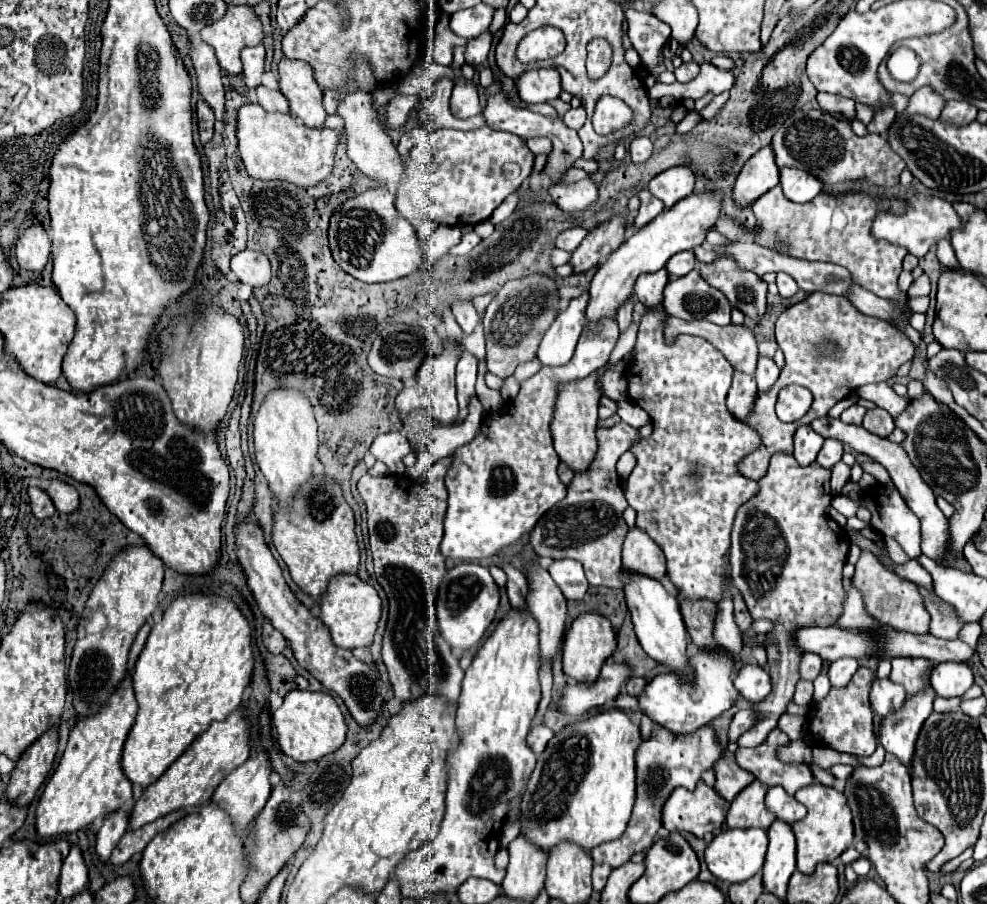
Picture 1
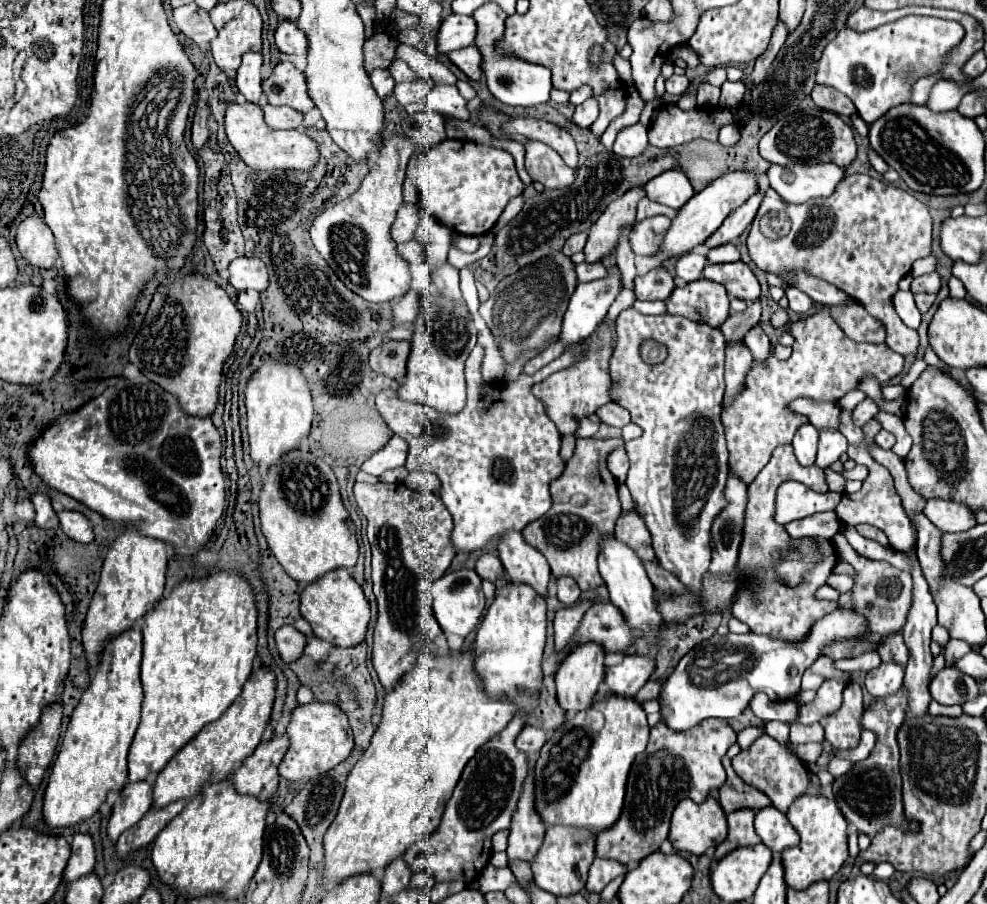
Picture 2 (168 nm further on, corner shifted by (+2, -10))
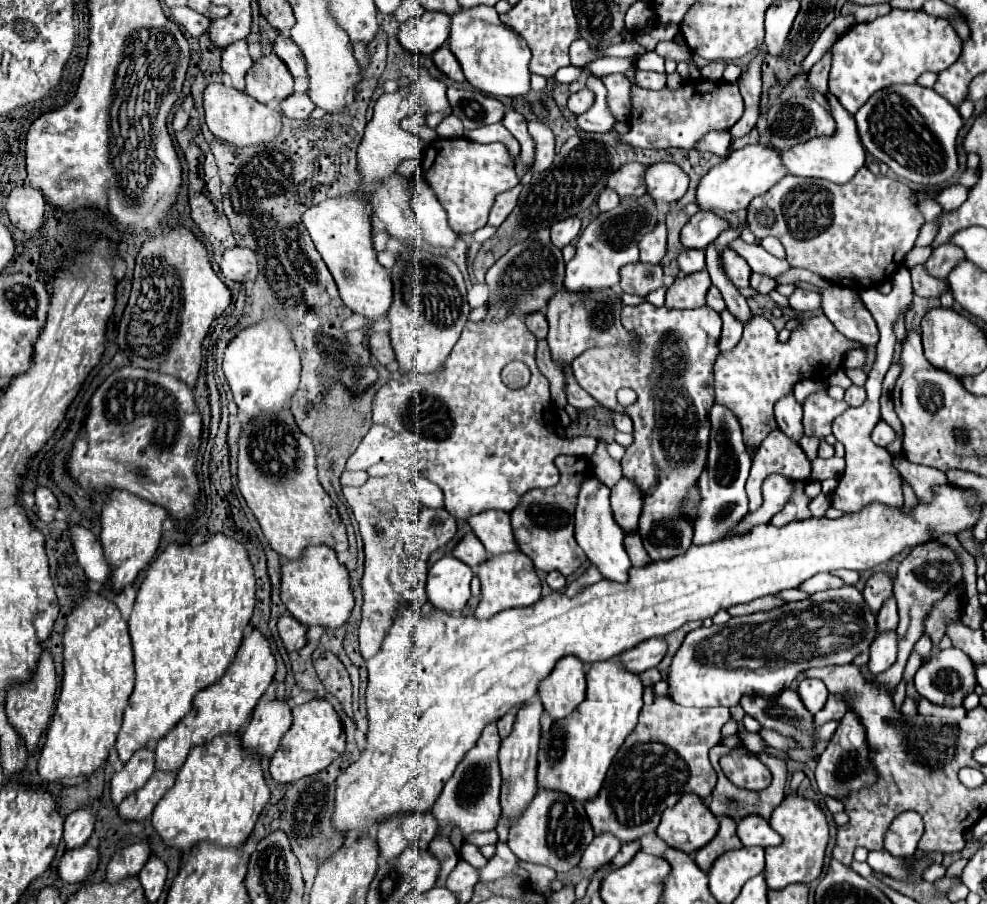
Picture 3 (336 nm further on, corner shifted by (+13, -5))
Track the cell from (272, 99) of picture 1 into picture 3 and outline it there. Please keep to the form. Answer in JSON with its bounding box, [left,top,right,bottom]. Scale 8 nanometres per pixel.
[281,93,315,119]

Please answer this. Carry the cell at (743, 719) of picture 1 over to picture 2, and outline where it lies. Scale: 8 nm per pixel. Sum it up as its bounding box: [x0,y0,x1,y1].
[800,680,844,724]

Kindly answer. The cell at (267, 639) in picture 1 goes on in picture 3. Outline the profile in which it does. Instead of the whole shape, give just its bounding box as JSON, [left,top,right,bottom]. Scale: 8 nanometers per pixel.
[277,613,307,651]

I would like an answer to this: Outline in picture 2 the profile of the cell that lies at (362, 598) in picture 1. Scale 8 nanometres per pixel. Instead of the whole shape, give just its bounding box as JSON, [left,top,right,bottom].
[300,568,370,648]

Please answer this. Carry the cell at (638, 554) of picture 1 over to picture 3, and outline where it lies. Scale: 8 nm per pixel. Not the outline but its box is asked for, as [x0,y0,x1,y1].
[611,479,641,533]

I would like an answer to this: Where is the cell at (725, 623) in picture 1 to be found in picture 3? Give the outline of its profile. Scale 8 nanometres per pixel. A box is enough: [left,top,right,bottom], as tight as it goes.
[693,405,751,545]

